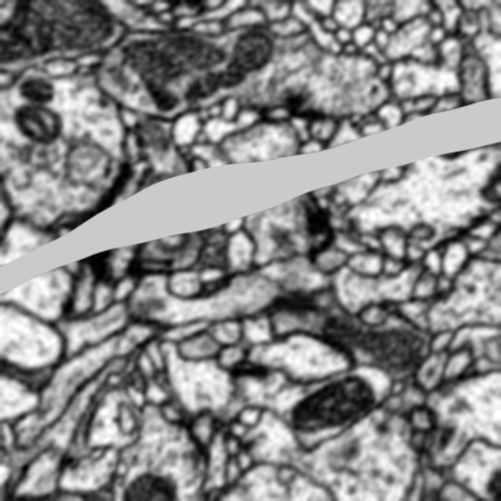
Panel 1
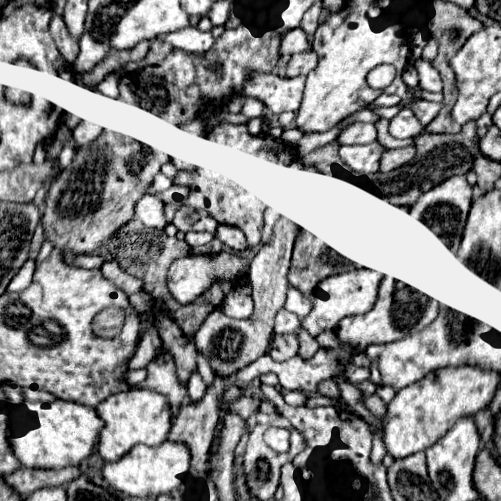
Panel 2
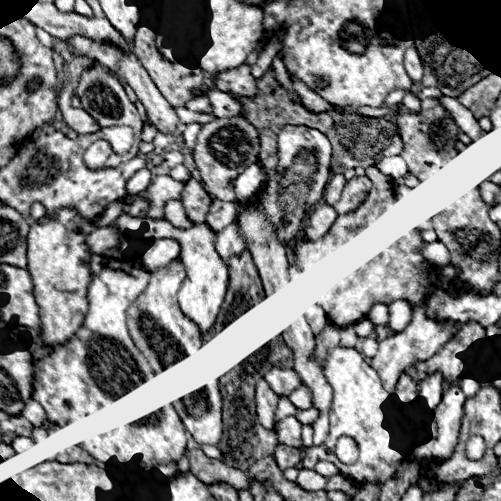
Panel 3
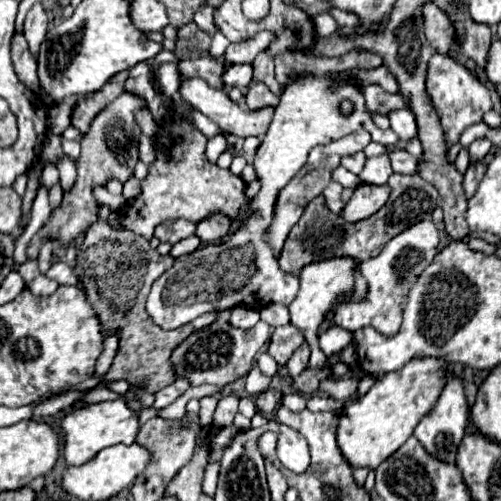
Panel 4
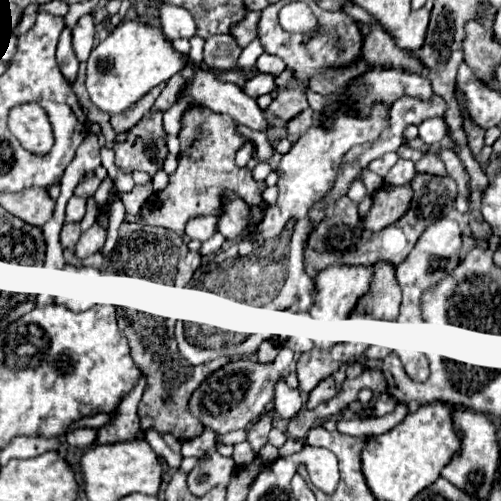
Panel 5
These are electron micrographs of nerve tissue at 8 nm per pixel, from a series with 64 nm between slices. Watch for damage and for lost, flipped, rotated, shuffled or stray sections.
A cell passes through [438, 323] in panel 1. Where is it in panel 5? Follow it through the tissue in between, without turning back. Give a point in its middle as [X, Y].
[487, 107]

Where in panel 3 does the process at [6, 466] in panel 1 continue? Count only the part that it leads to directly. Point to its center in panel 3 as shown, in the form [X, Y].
[64, 0]

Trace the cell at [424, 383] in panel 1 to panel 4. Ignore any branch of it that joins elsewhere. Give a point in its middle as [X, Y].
[471, 180]

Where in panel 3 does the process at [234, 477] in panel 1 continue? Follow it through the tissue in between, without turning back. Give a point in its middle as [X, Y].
[100, 240]

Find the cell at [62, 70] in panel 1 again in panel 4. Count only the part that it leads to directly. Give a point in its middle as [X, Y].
[12, 286]

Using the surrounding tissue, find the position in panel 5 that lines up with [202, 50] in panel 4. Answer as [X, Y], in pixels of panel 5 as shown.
[233, 60]

